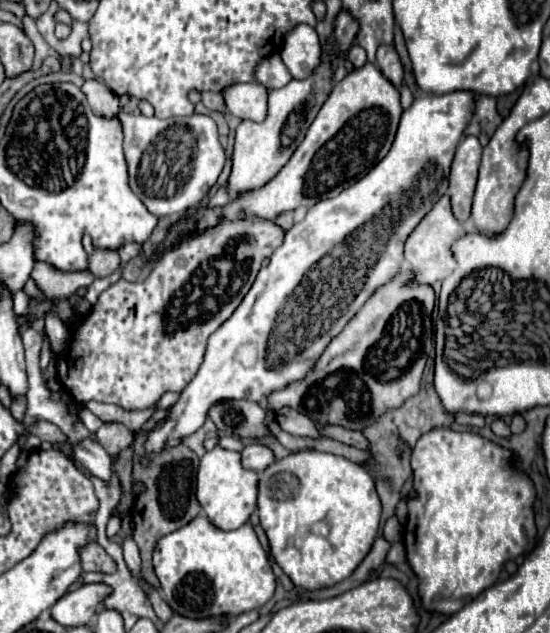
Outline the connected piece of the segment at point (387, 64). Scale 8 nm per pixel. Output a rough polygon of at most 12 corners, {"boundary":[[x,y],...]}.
{"boundary":[[380,45],[376,65],[400,87],[404,69],[394,45]]}

